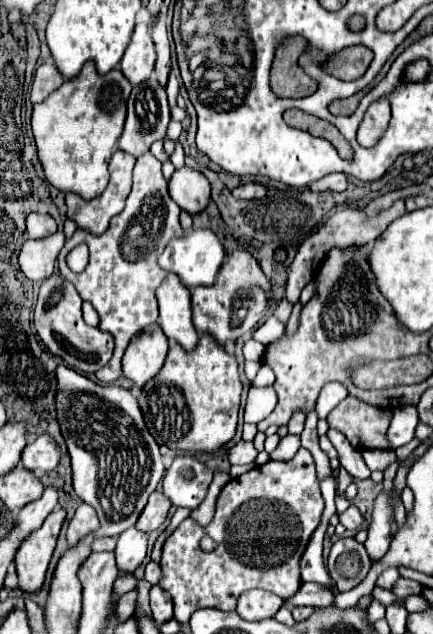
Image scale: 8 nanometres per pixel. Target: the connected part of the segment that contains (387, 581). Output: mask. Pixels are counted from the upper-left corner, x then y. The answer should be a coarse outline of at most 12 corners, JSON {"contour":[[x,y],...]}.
{"contour":[[396,568],[384,570],[378,576],[378,586],[392,590],[400,572]]}

